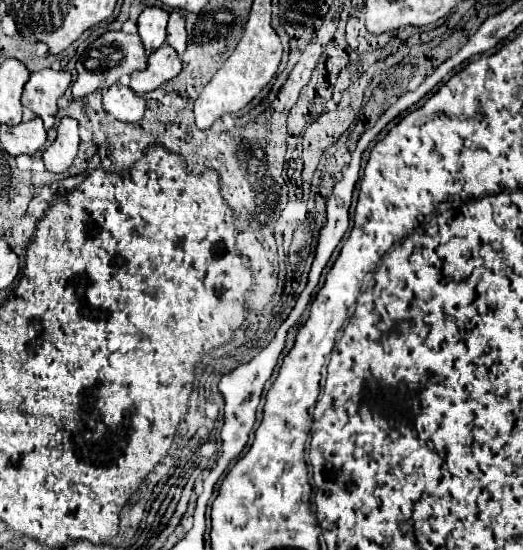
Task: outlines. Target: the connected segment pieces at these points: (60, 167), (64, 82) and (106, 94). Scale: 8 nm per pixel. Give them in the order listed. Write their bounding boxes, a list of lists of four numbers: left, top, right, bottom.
[[43,118,79,174],[21,70,71,130],[103,82,145,122]]

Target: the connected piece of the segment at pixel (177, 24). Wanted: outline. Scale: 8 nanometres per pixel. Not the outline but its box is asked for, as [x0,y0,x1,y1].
[167,12,187,56]

